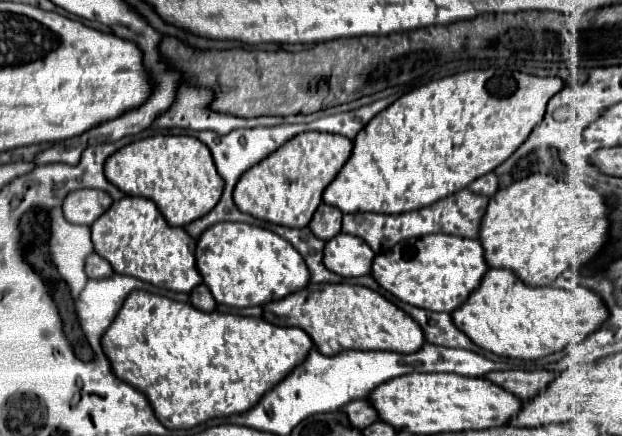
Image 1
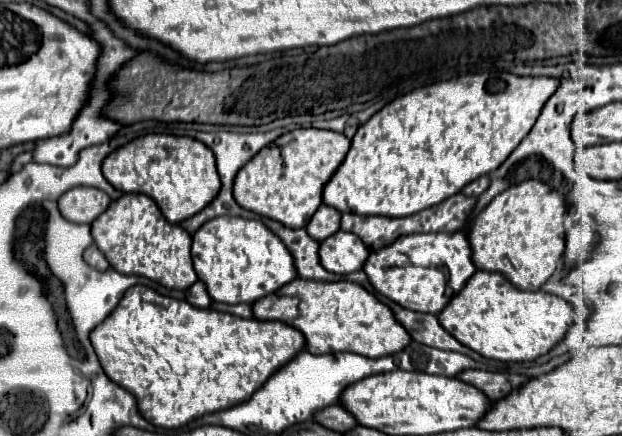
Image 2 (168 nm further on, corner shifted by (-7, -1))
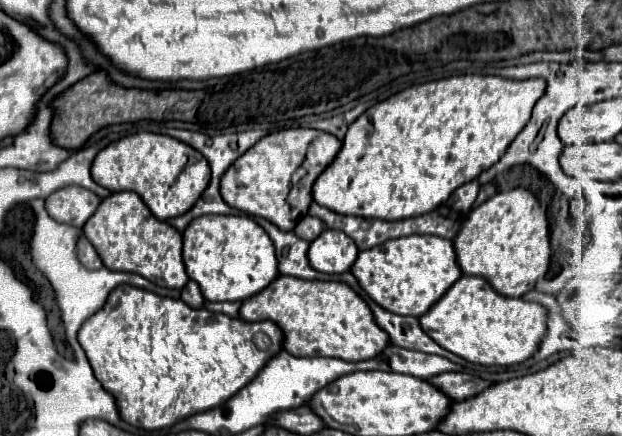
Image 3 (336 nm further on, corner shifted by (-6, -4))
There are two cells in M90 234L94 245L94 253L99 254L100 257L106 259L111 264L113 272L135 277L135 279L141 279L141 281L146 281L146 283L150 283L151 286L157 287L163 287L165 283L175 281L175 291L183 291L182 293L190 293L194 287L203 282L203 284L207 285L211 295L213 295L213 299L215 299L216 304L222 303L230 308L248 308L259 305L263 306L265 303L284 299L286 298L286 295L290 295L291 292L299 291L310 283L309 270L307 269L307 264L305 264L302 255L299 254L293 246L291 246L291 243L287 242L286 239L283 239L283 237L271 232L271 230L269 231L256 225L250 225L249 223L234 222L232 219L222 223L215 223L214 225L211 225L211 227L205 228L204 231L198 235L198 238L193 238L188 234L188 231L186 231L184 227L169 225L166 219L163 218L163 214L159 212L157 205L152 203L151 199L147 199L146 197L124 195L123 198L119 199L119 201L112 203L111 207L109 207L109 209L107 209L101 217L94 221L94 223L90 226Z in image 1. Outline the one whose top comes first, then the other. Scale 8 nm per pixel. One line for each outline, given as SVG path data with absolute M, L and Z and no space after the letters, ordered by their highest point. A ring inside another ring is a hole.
M124 195L90 226L94 253L106 259L113 272L135 277L163 287L175 281L175 291L190 293L202 282L195 265L196 238L191 237L184 227L169 225L159 208L151 199Z
M233 219L205 228L196 238L194 257L202 282L207 285L216 304L222 303L230 308L263 306L265 303L284 299L286 295L299 291L310 283L307 264L291 243L271 230L249 223L234 222Z

